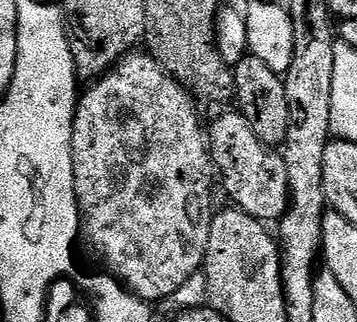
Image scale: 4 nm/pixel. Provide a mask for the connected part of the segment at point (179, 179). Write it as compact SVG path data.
M133 52L124 57L117 66L109 70L107 74L102 78L95 79L94 84L88 91L83 91L82 97L76 103L76 115L74 116L74 124L72 125L72 159L74 160L74 192L76 193L76 199L78 200L78 208L80 209L80 238L82 242L85 242L98 257L104 261L103 269L107 273L111 274L117 282L120 283L124 289L128 290L134 296L138 296L143 302L149 304L163 303L164 299L170 298L174 292L178 292L178 288L182 288L182 284L186 284L186 280L190 280L190 276L194 276L204 265L204 253L208 247L208 241L210 240L210 224L212 223L212 216L214 213L214 205L212 206L212 182L214 186L214 167L212 164L212 156L210 153L210 147L208 139L206 137L205 127L200 127L200 118L198 113L198 107L192 98L186 91L179 86L174 79L172 79L168 73L156 63L155 58L147 52Z

